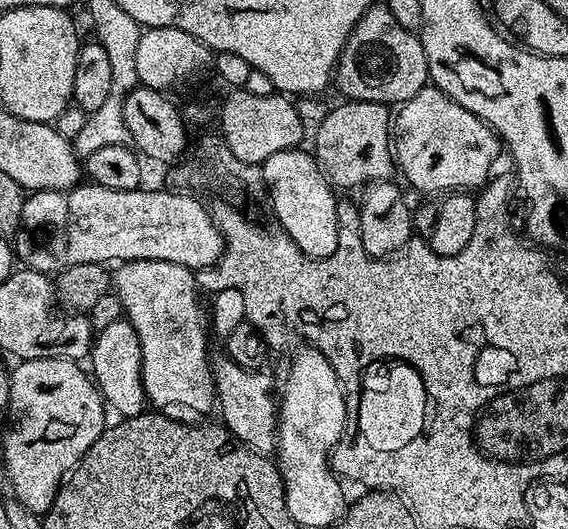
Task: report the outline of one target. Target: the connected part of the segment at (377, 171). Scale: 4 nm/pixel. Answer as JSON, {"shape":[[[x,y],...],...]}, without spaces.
{"shape":[[[346,100],[341,102],[318,124],[314,132],[312,155],[322,168],[322,173],[335,189],[358,188],[376,181],[391,179],[396,164],[392,151],[392,112],[376,100]]]}

